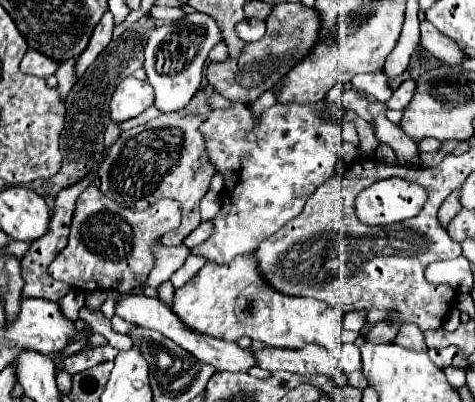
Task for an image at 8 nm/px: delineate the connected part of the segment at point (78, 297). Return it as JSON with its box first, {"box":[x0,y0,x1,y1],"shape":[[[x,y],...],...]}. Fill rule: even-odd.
{"box":[59,289,86,320],"shape":[[[72,289],[59,301],[59,307],[66,318],[77,320],[79,311],[85,305],[86,293],[79,289]]]}

